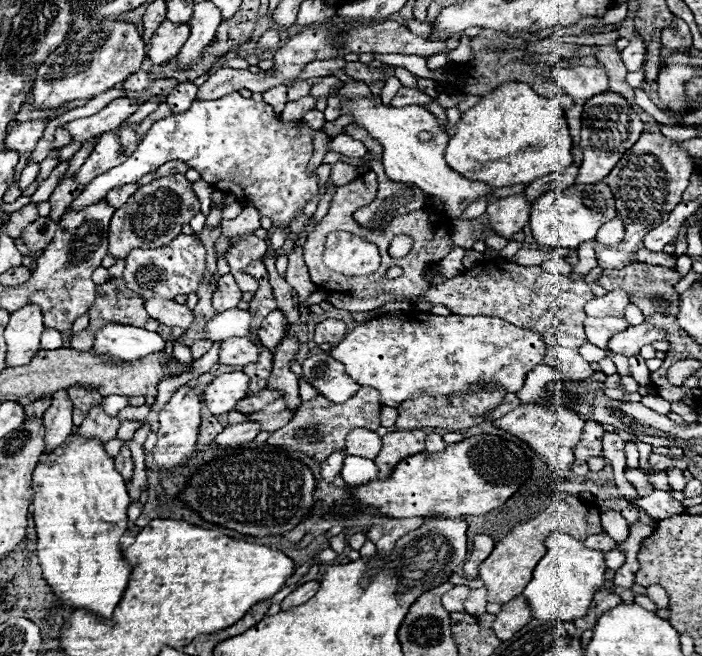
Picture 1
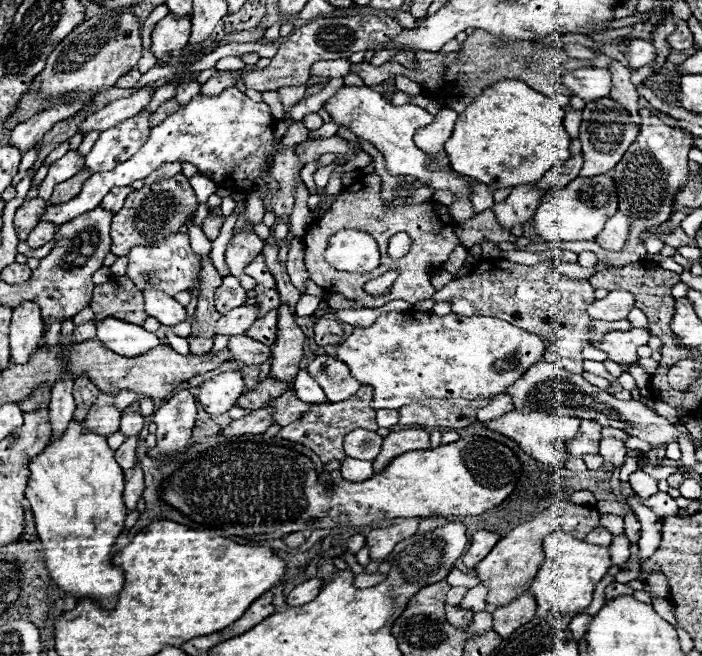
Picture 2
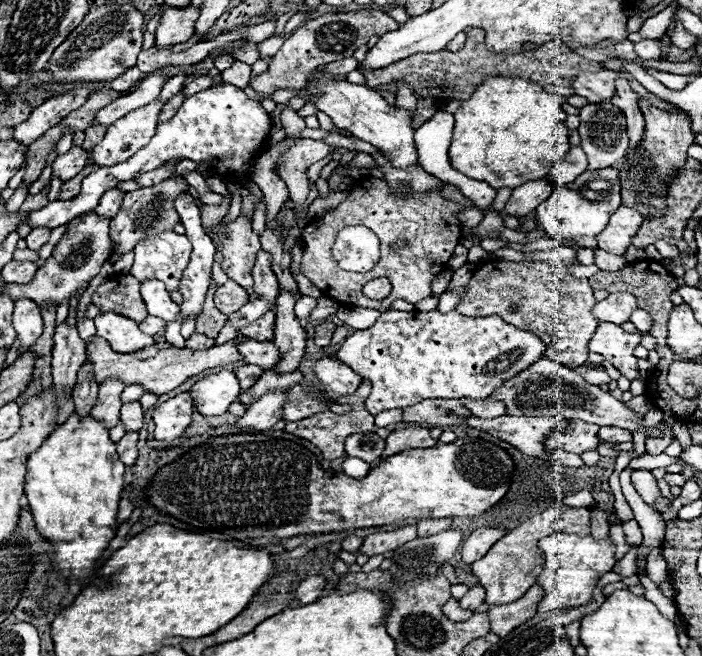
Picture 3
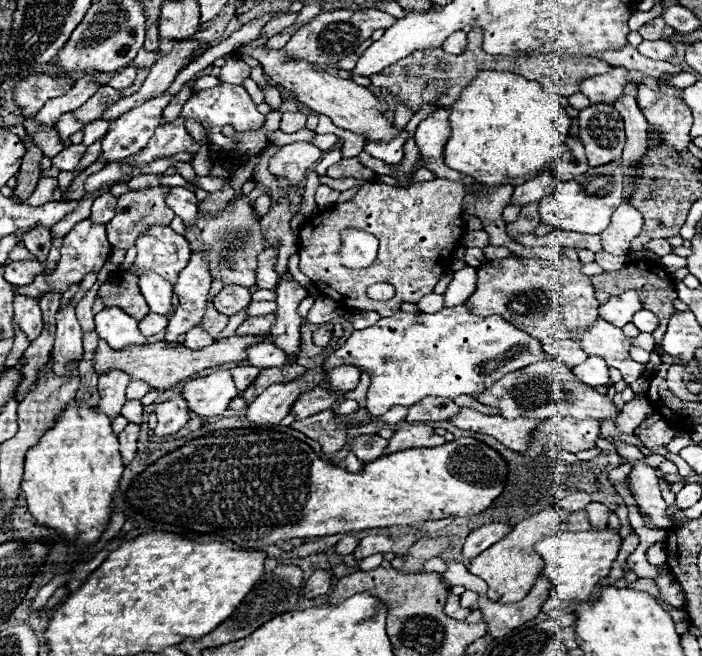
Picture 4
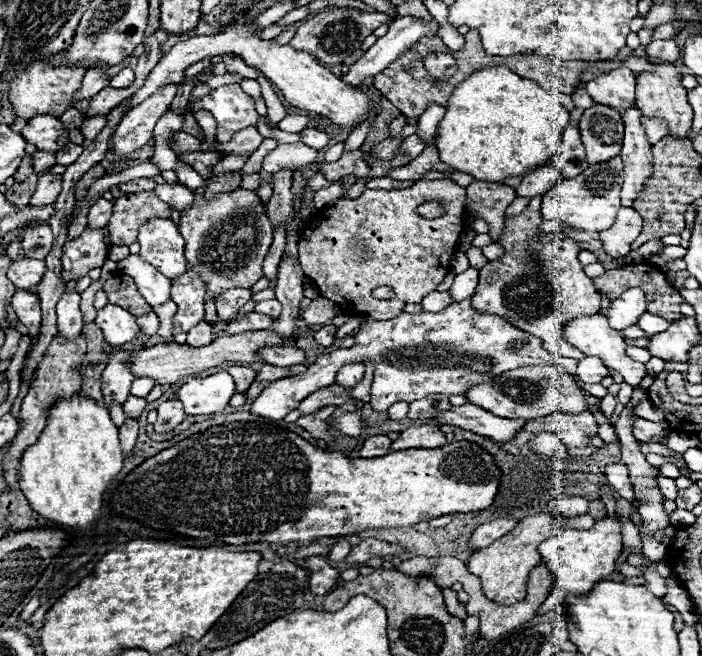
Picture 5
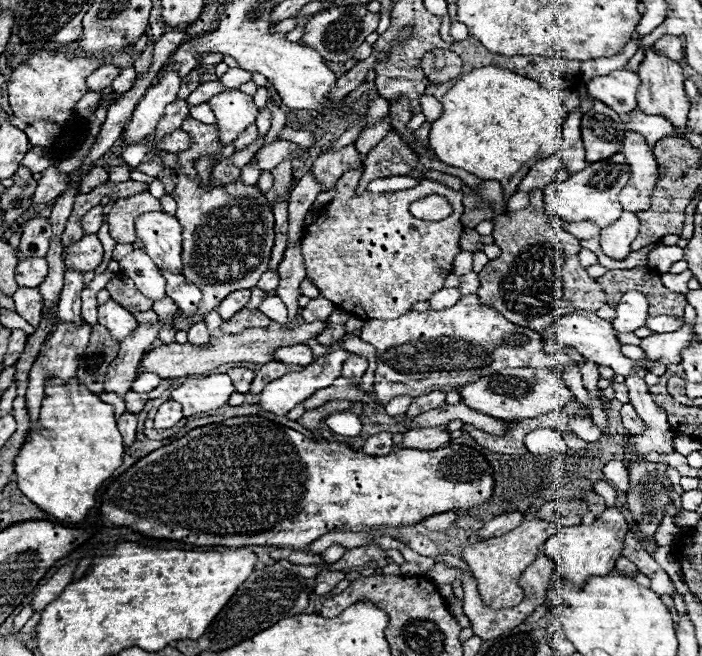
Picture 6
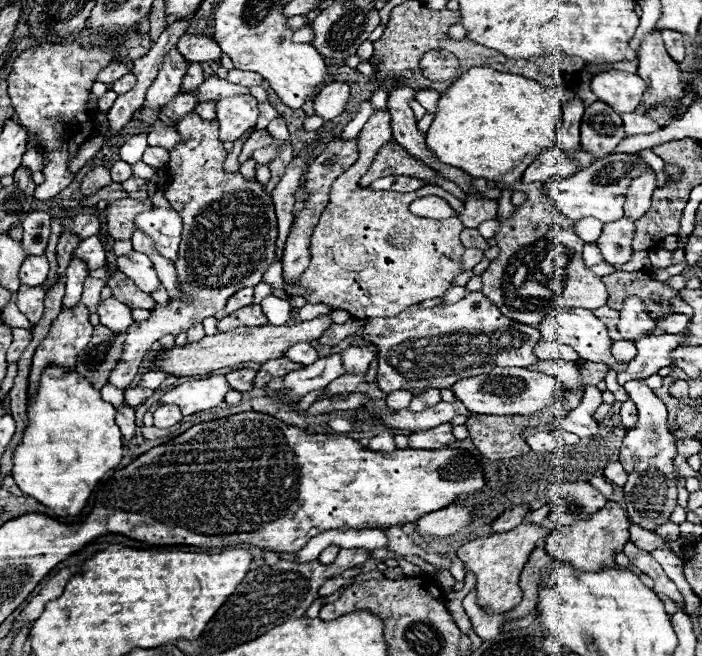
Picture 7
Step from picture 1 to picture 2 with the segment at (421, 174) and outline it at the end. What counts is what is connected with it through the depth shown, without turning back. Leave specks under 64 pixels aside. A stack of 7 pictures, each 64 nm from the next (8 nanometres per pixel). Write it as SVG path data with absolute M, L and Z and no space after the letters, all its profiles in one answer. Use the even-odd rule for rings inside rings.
M342 86L340 90L336 90L336 94L324 102L324 110L332 116L332 122L338 126L346 126L350 128L356 136L364 138L366 142L374 144L386 158L386 168L392 176L400 176L400 174L410 174L422 182L426 182L428 186L432 186L434 190L452 190L460 196L460 200L456 200L452 204L452 218L456 222L466 222L470 218L474 218L476 214L472 212L472 204L470 204L470 190L468 190L468 182L460 180L458 176L450 174L450 172L432 172L426 168L426 160L428 156L412 142L412 136L418 128L428 126L434 116L428 114L426 110L422 110L420 106L412 106L412 104L404 104L404 106L394 106L390 104L382 94L374 92L368 86Z

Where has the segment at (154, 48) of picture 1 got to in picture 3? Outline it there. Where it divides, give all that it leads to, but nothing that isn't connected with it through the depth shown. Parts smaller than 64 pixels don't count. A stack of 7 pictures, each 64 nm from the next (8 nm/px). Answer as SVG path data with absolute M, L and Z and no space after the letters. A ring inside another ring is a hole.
M190 4L188 8L164 8L160 24L156 28L156 46L166 48L180 42L188 42L194 34L196 20L198 12Z

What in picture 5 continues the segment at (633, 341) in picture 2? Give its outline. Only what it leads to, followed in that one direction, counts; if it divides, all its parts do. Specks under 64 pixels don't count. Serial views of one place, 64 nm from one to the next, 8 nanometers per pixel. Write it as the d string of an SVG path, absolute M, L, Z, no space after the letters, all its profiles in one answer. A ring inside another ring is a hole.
M602 314L596 316L578 316L576 320L570 320L568 324L564 324L564 340L568 340L572 346L576 346L584 356L598 356L602 362L606 362L606 366L610 370L616 370L624 376L624 382L630 384L632 388L640 386L640 380L646 376L646 368L640 362L634 362L632 358L626 356L624 348L626 342L622 338L620 332L616 332L614 328L610 328L608 318Z

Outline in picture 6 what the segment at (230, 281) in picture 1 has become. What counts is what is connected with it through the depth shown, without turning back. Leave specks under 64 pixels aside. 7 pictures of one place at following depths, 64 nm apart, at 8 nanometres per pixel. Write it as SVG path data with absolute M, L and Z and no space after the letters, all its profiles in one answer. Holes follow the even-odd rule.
M250 290L230 292L218 306L218 314L222 316L222 320L230 320L236 312L240 312L248 304L248 300L250 300Z

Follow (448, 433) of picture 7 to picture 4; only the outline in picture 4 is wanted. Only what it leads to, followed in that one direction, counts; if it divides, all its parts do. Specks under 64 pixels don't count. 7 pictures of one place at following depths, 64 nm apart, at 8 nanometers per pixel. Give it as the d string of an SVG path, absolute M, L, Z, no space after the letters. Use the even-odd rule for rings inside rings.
M408 424L400 428L392 438L386 448L386 454L400 452L406 448L434 448L446 444L444 436L434 434L434 428L428 424Z

